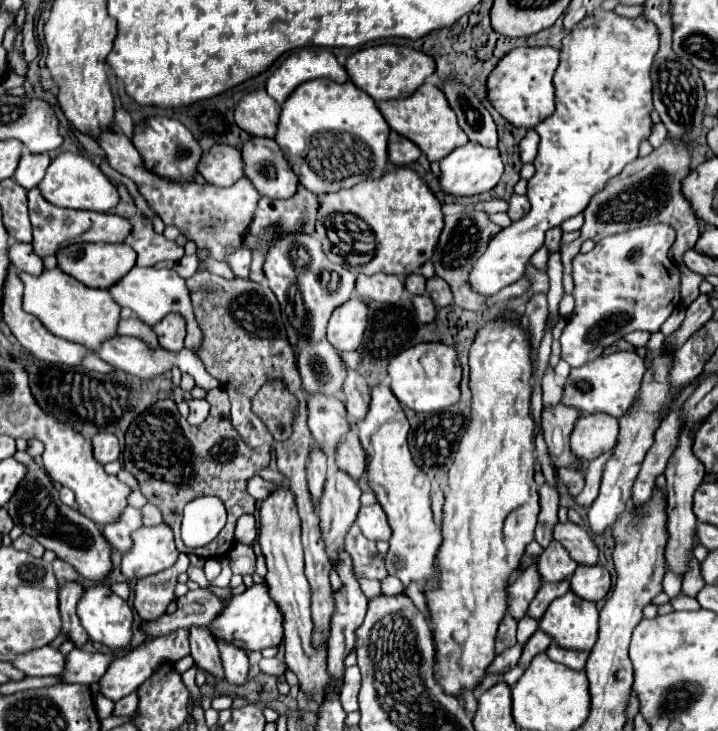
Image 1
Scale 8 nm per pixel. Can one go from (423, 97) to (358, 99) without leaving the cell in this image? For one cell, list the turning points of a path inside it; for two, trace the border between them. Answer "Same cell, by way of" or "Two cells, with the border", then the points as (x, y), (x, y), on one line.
Two cells, with the border (377, 103), (377, 105), (380, 107), (380, 110), (382, 111), (382, 114), (384, 115), (384, 118), (387, 118), (388, 124), (392, 127), (393, 131)

